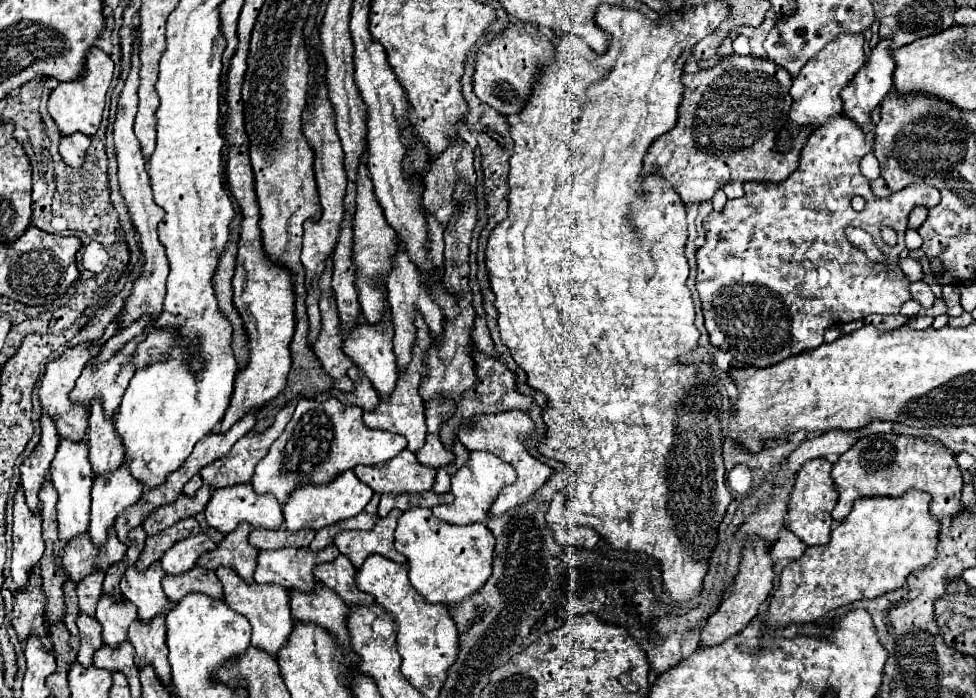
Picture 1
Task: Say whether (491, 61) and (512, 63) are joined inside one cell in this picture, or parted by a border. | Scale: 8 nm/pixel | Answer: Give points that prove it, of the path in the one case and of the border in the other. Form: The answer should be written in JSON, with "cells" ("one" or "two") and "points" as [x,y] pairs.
{"cells":"one","points":[[494,65],[501,72]]}

